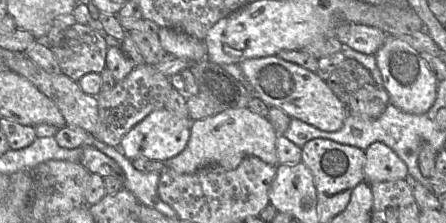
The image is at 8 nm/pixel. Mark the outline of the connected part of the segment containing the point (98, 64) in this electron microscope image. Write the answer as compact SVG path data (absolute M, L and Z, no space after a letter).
M77 22L51 47L61 72L76 82L88 73L101 74L106 66L108 48L100 34Z

